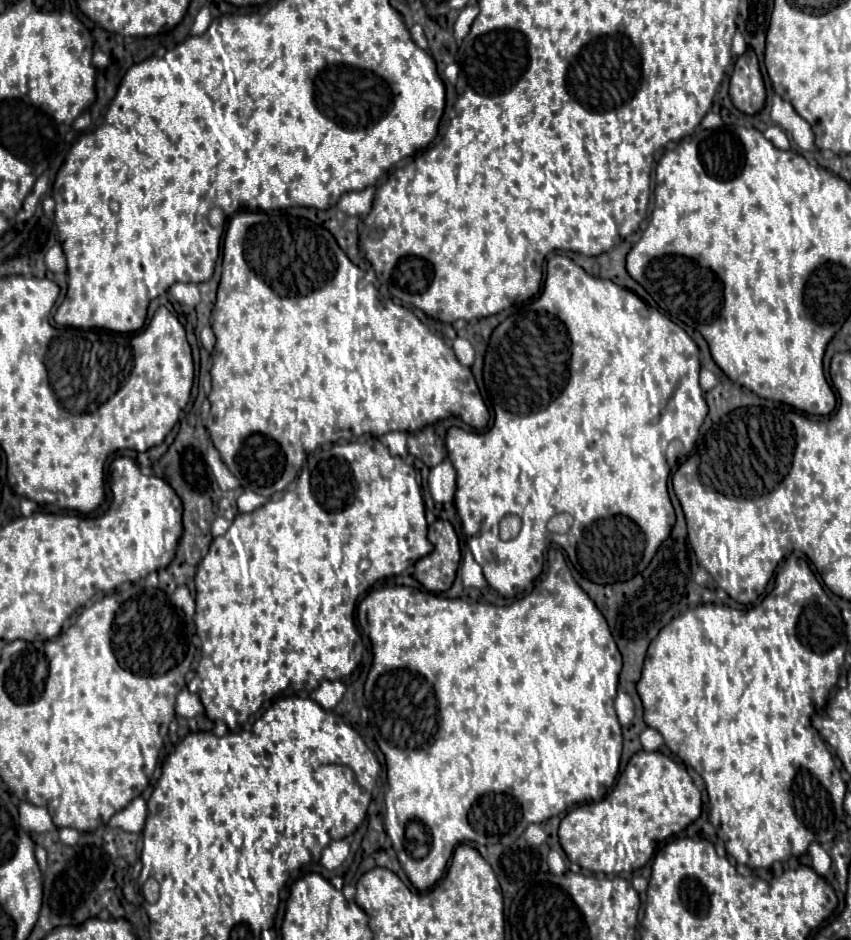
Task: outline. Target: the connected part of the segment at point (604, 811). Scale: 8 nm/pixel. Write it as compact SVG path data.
M636 752L620 774L616 788L602 800L570 810L558 828L570 862L593 873L618 874L642 868L656 846L684 830L700 816L700 790L686 768L662 752Z

